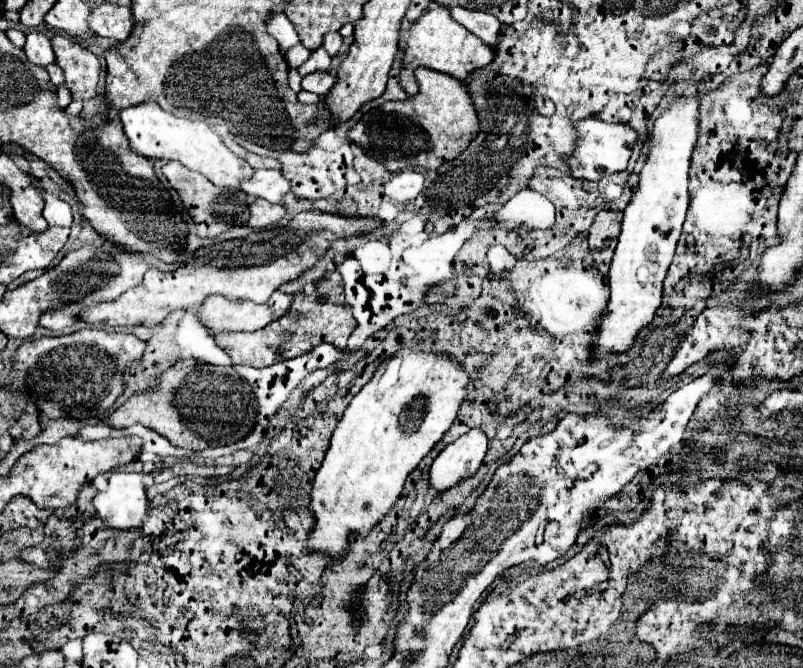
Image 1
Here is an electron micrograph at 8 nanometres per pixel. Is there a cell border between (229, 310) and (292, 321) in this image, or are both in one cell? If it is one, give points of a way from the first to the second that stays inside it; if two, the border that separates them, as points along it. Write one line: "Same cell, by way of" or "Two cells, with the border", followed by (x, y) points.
Two cells, with the border (214, 334), (221, 332), (254, 332), (263, 329), (266, 325), (279, 319), (287, 312), (291, 307), (293, 294)

